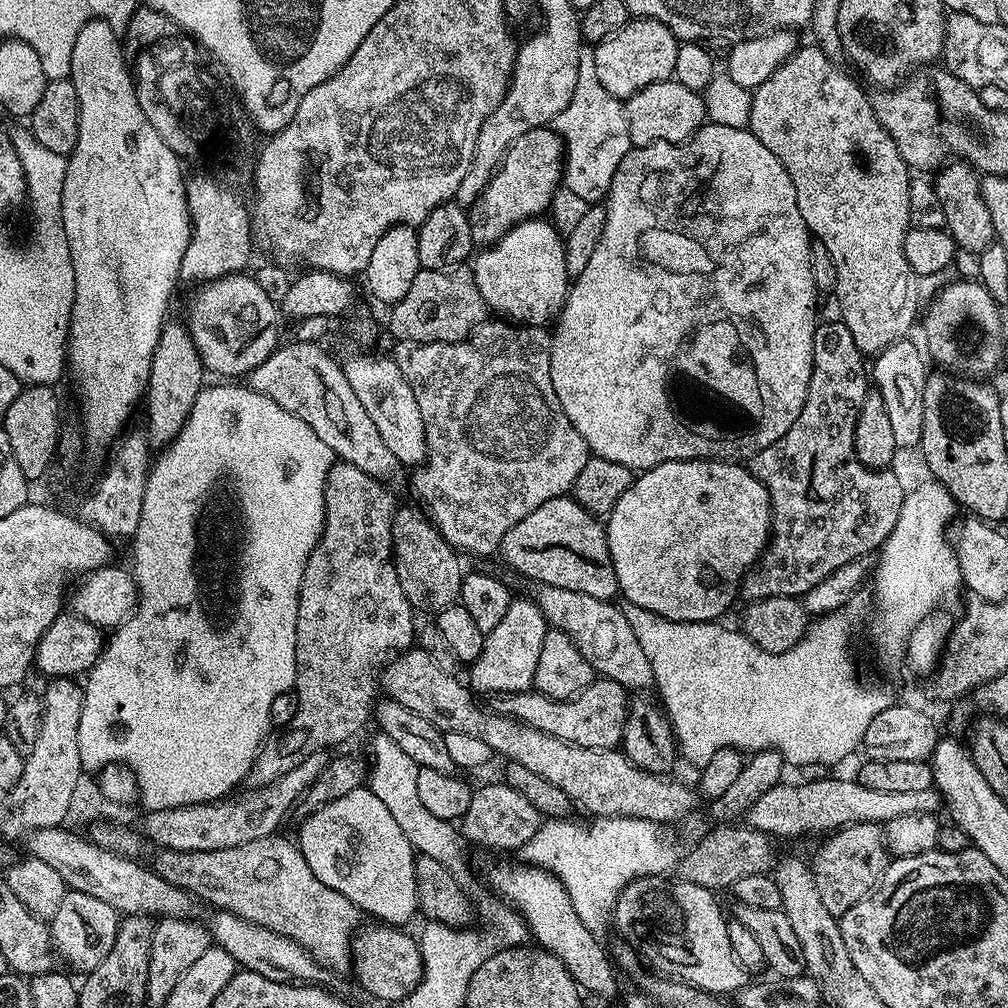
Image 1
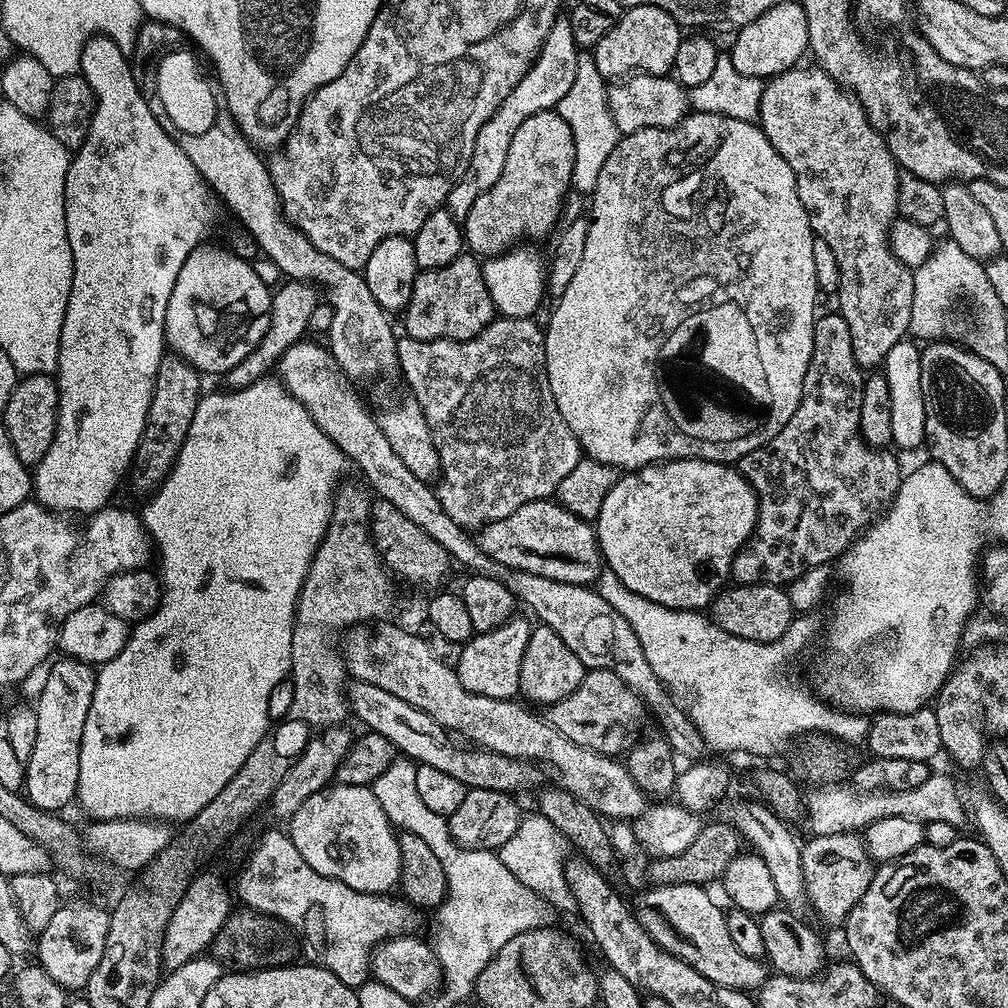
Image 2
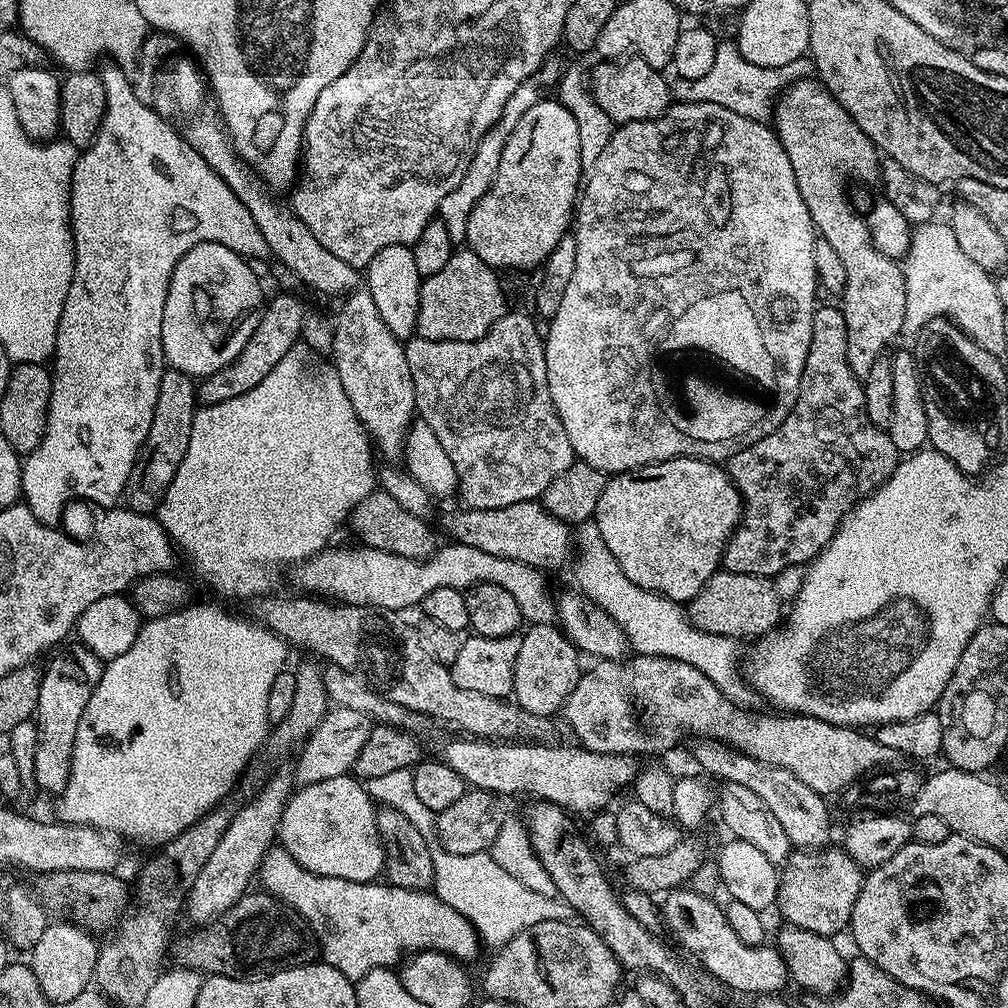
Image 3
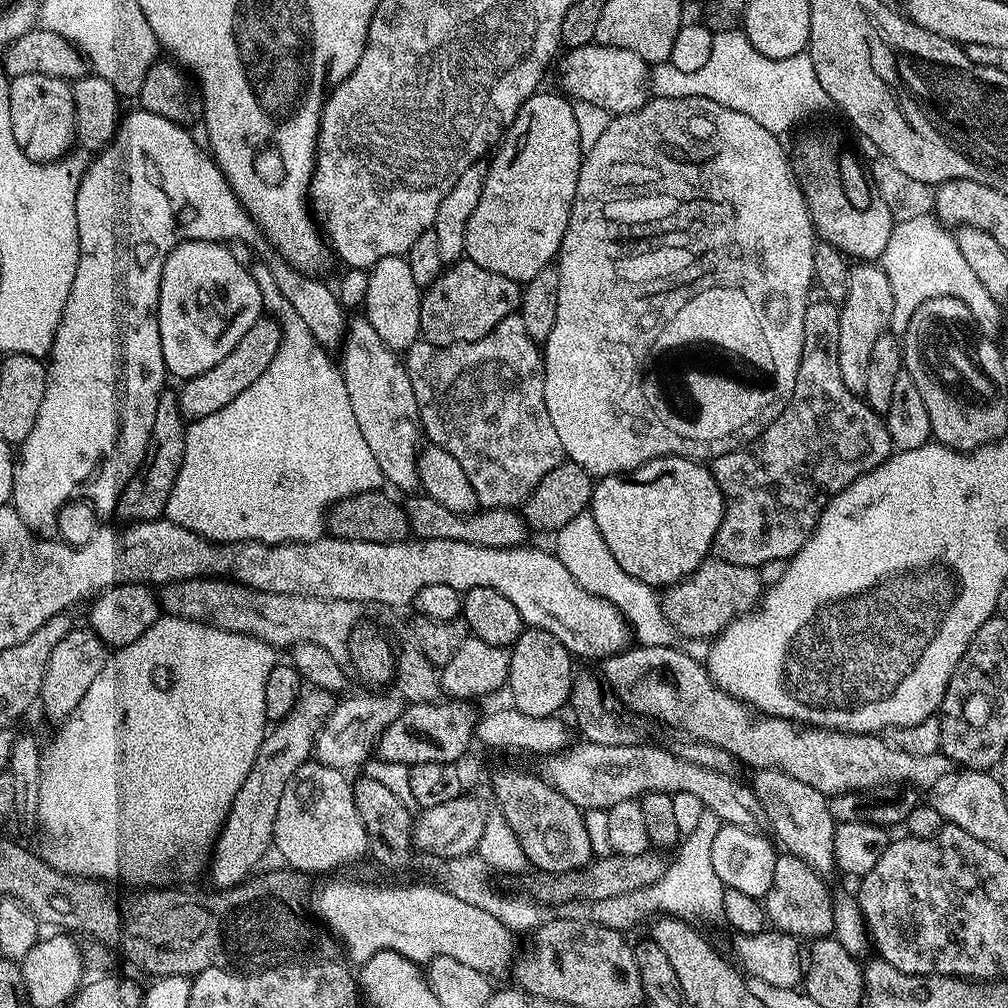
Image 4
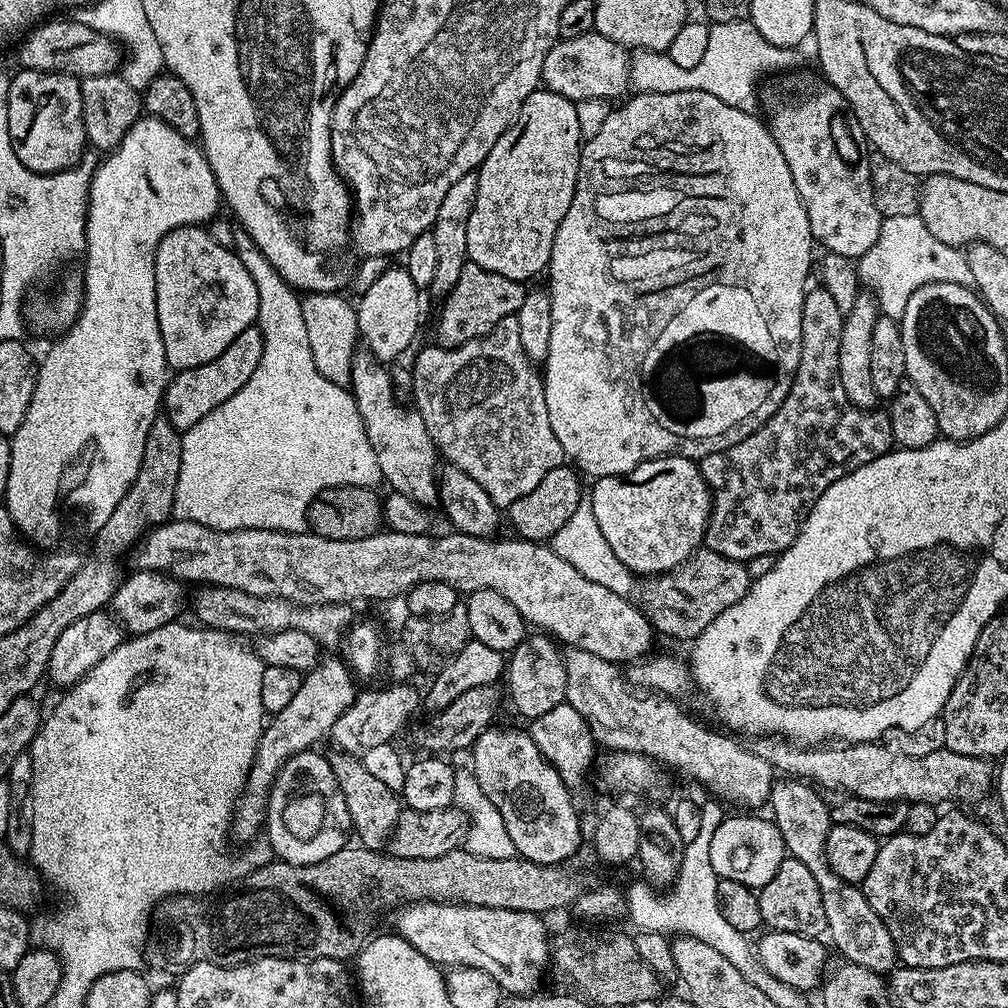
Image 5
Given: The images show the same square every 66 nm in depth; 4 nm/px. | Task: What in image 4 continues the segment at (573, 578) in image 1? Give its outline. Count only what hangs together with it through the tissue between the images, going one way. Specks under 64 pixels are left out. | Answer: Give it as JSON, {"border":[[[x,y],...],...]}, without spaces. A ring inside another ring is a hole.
{"border":[[[412,494],[405,500],[408,501],[403,501],[402,510],[408,519],[411,535],[418,540],[457,540],[491,548],[518,548],[530,535],[523,515],[516,508],[485,508],[465,514],[446,510],[442,502],[434,502],[434,498],[423,494]]]}

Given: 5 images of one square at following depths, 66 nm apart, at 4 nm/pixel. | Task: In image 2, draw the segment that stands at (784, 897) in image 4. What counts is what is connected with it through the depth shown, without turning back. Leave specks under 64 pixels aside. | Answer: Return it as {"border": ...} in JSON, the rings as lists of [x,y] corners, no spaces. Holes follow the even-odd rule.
{"border":[[[855,832],[812,836],[808,841],[803,841],[800,857],[807,907],[812,907],[813,914],[822,923],[843,925],[850,910],[859,904],[862,894],[866,894],[872,881],[874,861],[863,839]]]}

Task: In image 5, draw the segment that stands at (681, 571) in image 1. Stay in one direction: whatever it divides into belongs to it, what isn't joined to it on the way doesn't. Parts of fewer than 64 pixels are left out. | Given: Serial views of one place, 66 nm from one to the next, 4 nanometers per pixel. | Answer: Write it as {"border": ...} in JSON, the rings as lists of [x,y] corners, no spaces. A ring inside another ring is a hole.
{"border":[[[660,456],[658,460],[642,462],[639,467],[630,470],[625,476],[602,476],[593,484],[596,485],[590,488],[590,499],[594,506],[598,527],[602,529],[602,535],[606,537],[606,542],[610,542],[610,550],[614,550],[618,562],[622,562],[622,566],[626,566],[637,577],[659,576],[662,572],[674,570],[680,564],[686,563],[690,557],[695,556],[698,549],[704,544],[704,531],[708,528],[708,519],[712,513],[712,491],[708,488],[708,483],[702,478],[697,461],[687,460],[685,456]]]}

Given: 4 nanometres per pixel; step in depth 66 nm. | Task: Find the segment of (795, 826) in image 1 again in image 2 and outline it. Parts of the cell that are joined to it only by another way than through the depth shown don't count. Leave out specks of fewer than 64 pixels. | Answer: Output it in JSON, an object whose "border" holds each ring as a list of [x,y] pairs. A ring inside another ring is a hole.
{"border":[[[929,774],[926,782],[921,782],[915,790],[885,790],[879,786],[871,786],[865,792],[859,792],[856,788],[847,788],[847,783],[826,784],[823,786],[809,787],[809,792],[803,797],[802,812],[808,815],[808,828],[812,836],[825,836],[826,834],[846,834],[847,832],[859,833],[869,828],[874,822],[882,818],[911,818],[913,822],[922,822],[924,825],[930,822],[950,822],[957,826],[963,825],[966,820],[966,804],[960,801],[960,792],[956,784],[948,776],[936,776]]]}

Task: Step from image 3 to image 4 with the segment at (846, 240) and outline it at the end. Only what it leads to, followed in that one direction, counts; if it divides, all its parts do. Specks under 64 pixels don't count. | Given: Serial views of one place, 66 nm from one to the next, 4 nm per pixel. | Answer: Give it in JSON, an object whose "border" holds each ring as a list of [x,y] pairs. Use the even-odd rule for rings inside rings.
{"border":[[[856,262],[848,269],[848,290],[846,298],[839,305],[840,321],[838,322],[838,370],[842,370],[842,382],[846,382],[846,390],[863,394],[866,390],[866,369],[870,362],[870,354],[874,342],[889,331],[891,314],[894,312],[894,291],[890,288],[890,279],[883,269],[872,262]]]}

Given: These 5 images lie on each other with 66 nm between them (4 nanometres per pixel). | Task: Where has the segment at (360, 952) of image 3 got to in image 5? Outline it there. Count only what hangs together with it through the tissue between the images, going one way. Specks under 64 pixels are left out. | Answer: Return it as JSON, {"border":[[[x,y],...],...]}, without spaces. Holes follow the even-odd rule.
{"border":[[[423,900],[420,904],[401,907],[395,916],[395,935],[410,942],[418,954],[426,954],[430,962],[438,966],[448,964],[449,969],[482,970],[512,996],[541,991],[544,971],[550,968],[550,935],[537,913]]]}

